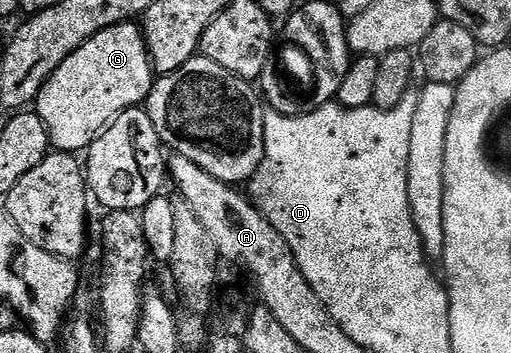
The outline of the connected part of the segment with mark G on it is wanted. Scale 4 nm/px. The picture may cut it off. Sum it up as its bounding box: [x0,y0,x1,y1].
[35,21,155,152]

